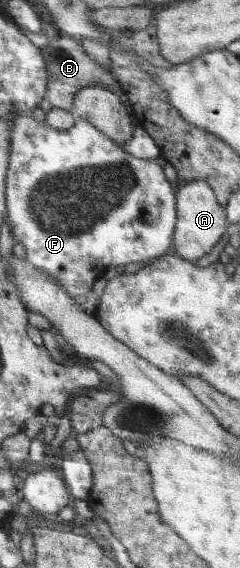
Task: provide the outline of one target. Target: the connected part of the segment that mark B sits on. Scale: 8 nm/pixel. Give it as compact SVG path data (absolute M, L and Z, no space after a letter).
M59 34L56 40L49 42L46 47L42 47L40 50L41 54L45 55L45 62L48 64L49 93L46 93L46 98L49 100L52 108L61 108L71 112L74 95L80 90L94 85L102 85L112 90L114 94L123 94L124 91L110 72L101 67L92 57L88 56L78 39L70 35Z

